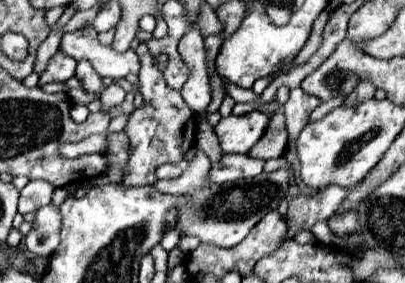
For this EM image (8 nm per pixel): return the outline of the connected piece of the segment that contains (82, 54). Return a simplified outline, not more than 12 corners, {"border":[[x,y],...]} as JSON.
{"border":[[94,27],[64,33],[60,49],[114,81],[138,73],[132,49],[114,53]]}

